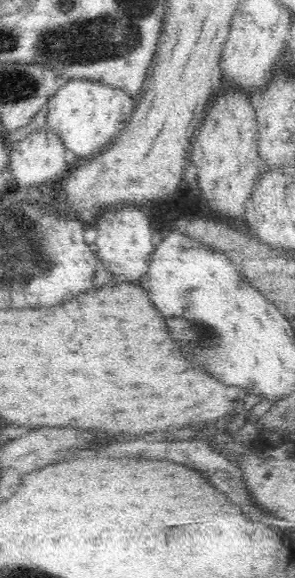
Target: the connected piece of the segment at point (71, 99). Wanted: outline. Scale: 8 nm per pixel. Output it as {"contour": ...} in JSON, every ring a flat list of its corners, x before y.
{"contour":[[72,79,62,83,61,88,49,99,47,108,46,124,62,138,65,148,74,151,78,157,88,157,112,143,114,137,126,127,134,101,132,96,117,87,87,79]]}

